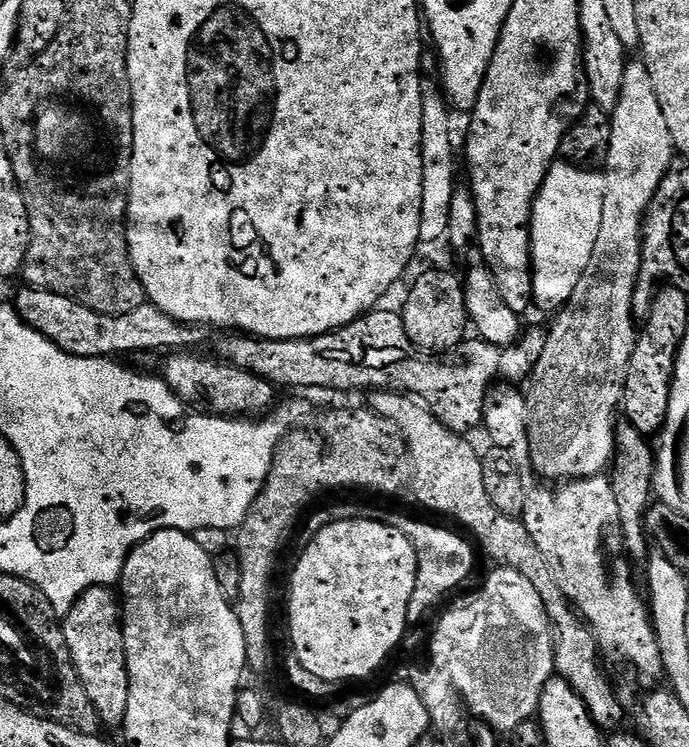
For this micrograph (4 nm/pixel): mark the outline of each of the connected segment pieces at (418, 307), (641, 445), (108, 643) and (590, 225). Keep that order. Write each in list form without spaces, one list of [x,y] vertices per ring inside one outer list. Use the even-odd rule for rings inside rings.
[[[424,272],[412,284],[408,292],[408,301],[402,307],[406,334],[410,334],[410,342],[429,354],[451,354],[464,343],[470,332],[470,323],[464,297],[464,284],[461,277],[452,272]]]
[[[621,419],[616,426],[616,455],[610,465],[610,479],[614,486],[614,502],[618,502],[618,529],[624,535],[624,546],[632,560],[647,561],[650,551],[650,537],[645,516],[654,503],[656,483],[656,452],[644,436],[627,419]]]
[[[108,586],[86,590],[72,603],[62,623],[72,664],[82,686],[86,686],[86,694],[90,694],[90,702],[94,702],[94,710],[98,710],[101,725],[105,729],[123,729],[126,706],[130,703],[130,678],[126,666],[122,604],[117,593]]]
[[[567,162],[553,163],[542,182],[540,192],[532,203],[532,286],[537,293],[552,288],[552,300],[563,305],[570,294],[570,284],[575,284],[592,261],[594,246],[602,226],[602,208],[606,202],[607,175],[600,170],[575,168]]]

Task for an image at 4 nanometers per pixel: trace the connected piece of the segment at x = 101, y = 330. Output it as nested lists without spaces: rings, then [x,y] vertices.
[[[21,287],[21,292],[14,299],[16,312],[22,318],[26,326],[30,326],[38,334],[42,334],[54,346],[58,346],[64,352],[69,352],[71,356],[102,356],[105,358],[124,358],[131,352],[164,352],[169,350],[196,350],[199,344],[207,345],[210,340],[210,332],[203,324],[187,324],[181,320],[170,318],[162,310],[158,310],[152,303],[146,302],[138,306],[138,310],[130,310],[130,314],[98,314],[70,298],[62,298],[62,294],[54,294],[50,290],[41,288]]]

